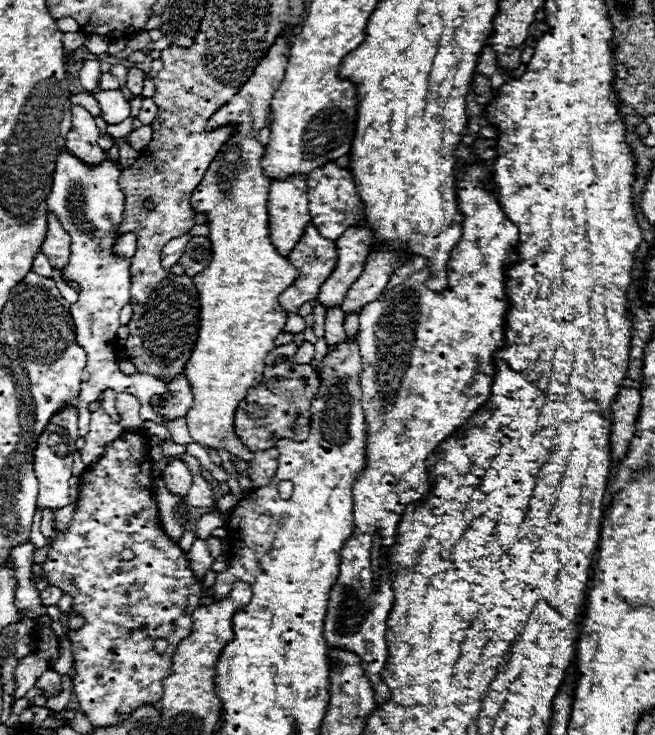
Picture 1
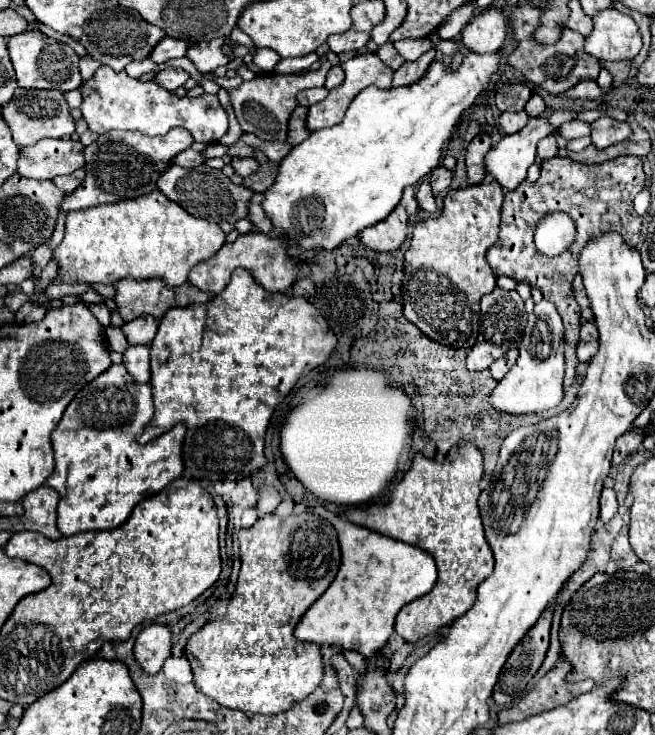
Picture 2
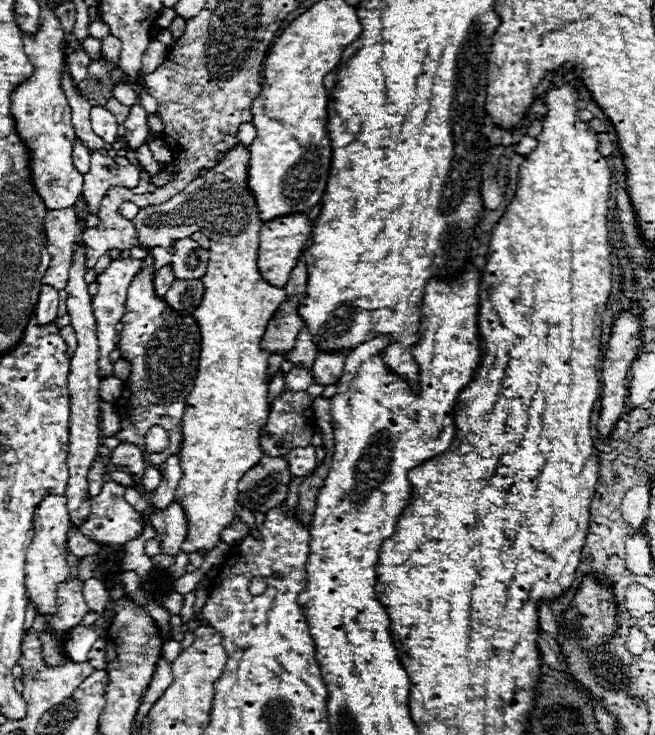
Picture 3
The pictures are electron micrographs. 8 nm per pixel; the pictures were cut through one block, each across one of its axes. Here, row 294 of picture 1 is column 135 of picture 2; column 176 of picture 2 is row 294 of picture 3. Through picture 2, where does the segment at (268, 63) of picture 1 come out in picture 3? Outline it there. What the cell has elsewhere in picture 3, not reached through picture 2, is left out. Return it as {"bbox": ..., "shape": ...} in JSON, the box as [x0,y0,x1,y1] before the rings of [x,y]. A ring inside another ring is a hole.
{"bbox":[132,146,286,552],"shape":[[[236,146],[230,150],[224,162],[214,166],[204,178],[192,180],[184,192],[178,192],[168,202],[158,206],[140,208],[136,218],[132,220],[140,246],[142,248],[170,248],[170,242],[176,238],[190,236],[194,232],[202,232],[210,238],[212,245],[209,250],[209,261],[206,274],[202,276],[206,292],[200,308],[196,308],[194,320],[198,322],[202,336],[200,350],[200,368],[196,376],[196,384],[186,400],[186,412],[182,418],[182,448],[180,448],[180,466],[182,480],[176,488],[176,502],[184,508],[188,518],[188,536],[182,544],[182,552],[198,552],[212,550],[220,542],[220,532],[236,518],[238,504],[238,488],[236,484],[244,478],[248,468],[256,466],[264,456],[260,448],[260,430],[268,420],[268,384],[266,384],[266,368],[268,368],[268,352],[260,350],[260,340],[266,332],[266,326],[278,306],[286,300],[286,290],[270,286],[262,280],[256,264],[258,256],[258,234],[262,220],[258,218],[258,206],[252,198],[246,182],[248,182],[248,150],[244,146]]]}

